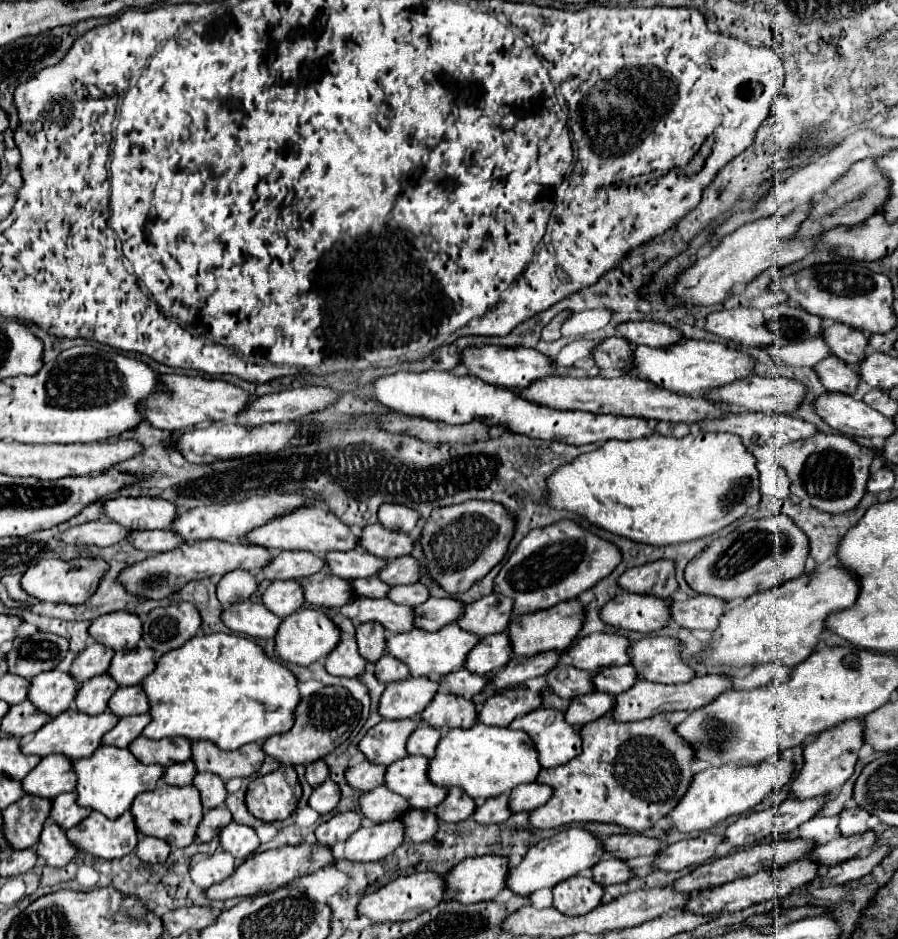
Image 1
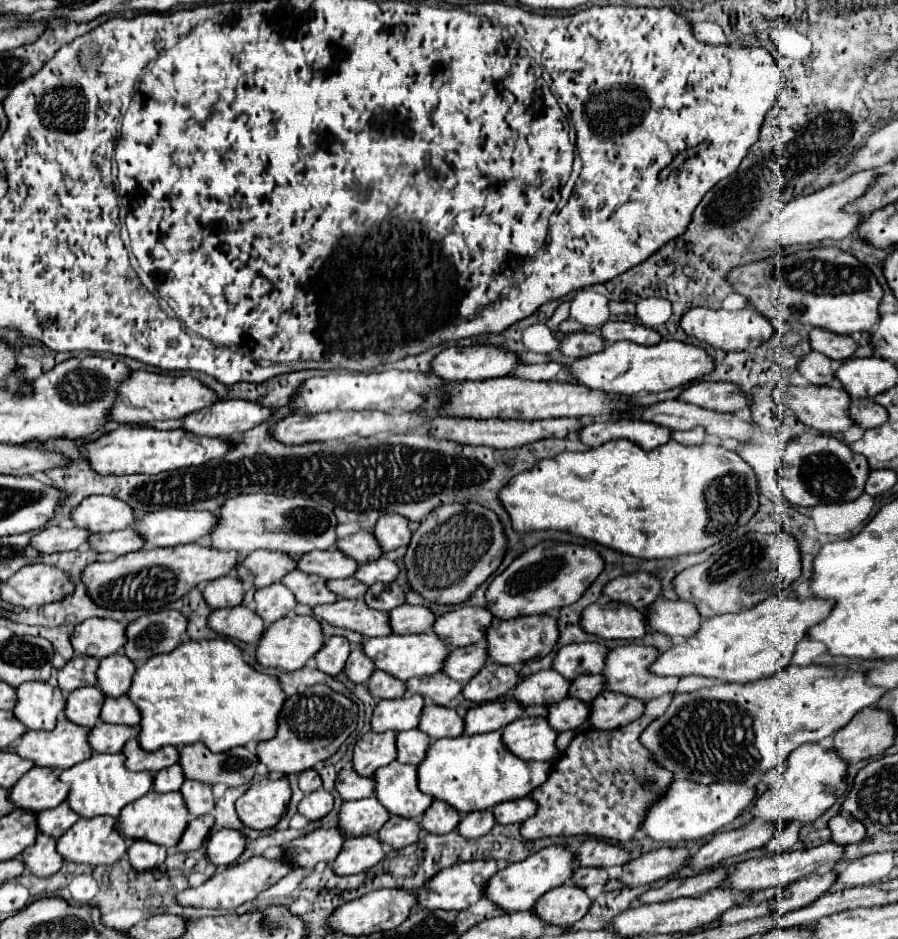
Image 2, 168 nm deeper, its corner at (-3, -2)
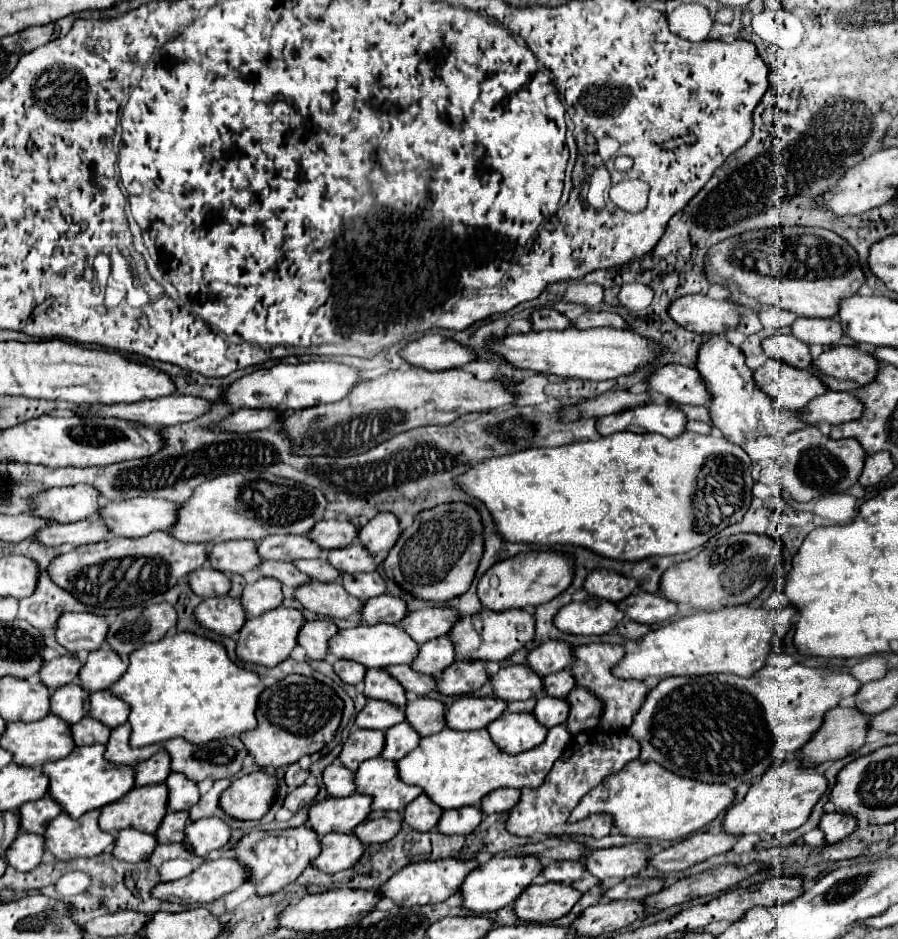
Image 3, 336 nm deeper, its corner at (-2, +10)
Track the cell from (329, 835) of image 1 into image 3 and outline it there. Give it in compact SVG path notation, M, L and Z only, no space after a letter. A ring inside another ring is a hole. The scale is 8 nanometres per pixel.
M297 826L277 832L251 832L243 836L237 844L237 860L241 860L251 870L251 882L257 884L257 894L273 894L291 884L319 854L321 840L317 832L311 832L309 826ZM265 864L269 868L265 868Z

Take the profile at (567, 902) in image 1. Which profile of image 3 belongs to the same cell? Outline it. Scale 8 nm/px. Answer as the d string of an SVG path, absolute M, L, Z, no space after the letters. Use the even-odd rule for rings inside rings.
M531 884L515 902L515 912L527 922L555 922L571 912L581 892L569 884Z

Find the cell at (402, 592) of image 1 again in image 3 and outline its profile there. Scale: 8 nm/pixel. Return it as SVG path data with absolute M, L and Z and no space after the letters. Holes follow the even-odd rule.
M369 572L369 574L343 574L341 576L343 588L355 596L355 598L375 598L385 594L385 580L379 576L379 572Z

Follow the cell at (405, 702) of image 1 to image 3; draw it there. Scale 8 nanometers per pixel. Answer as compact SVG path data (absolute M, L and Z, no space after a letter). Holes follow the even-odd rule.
M367 700L365 708L357 714L355 724L359 728L377 728L385 732L401 720L405 720L403 708L393 708L393 704L381 704L379 700Z

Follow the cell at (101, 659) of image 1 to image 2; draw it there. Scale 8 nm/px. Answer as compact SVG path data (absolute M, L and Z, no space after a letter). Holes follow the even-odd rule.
M76 654L70 662L66 662L64 668L58 670L58 688L62 692L72 692L82 686L96 686L96 670L98 660Z

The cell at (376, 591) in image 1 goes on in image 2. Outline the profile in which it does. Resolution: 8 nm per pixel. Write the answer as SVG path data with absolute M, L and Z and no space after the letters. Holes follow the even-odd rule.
M342 578L342 580L326 580L328 590L332 590L338 598L362 598L362 592L366 592L366 584L360 584L354 578Z

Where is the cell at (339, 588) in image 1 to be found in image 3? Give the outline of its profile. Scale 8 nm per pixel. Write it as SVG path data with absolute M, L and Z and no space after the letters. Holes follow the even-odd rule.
M265 560L265 562L261 562L259 570L261 570L263 576L277 578L277 580L281 580L285 586L291 586L291 588L299 588L299 584L309 582L309 576L305 576L303 572L299 572L293 562Z

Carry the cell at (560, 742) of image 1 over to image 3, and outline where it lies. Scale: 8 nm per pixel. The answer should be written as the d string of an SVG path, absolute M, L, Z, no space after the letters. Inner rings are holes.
M505 712L495 722L491 722L487 730L493 742L507 754L531 750L547 736L547 728L541 728L531 712Z

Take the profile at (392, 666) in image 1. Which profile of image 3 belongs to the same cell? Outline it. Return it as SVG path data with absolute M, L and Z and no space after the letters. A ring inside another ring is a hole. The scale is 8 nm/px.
M369 668L365 674L365 690L363 694L367 698L375 700L387 700L397 706L405 706L405 690L397 680L393 680L385 670L381 668Z

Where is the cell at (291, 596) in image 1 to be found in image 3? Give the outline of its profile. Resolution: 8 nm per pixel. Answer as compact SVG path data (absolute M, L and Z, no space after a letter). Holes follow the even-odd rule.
M259 578L255 584L245 586L241 604L247 612L247 616L257 616L263 612L269 612L283 604L283 584L273 578Z

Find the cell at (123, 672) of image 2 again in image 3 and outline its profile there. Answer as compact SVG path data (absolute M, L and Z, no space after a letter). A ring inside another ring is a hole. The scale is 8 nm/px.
M103 646L95 652L89 652L85 666L79 672L79 684L89 692L105 690L115 684L127 668L127 658L117 656L109 646Z

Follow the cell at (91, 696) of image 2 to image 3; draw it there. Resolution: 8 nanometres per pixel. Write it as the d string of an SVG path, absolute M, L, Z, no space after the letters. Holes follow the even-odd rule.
M67 684L51 694L51 712L69 724L77 724L87 714L89 692L79 684Z

